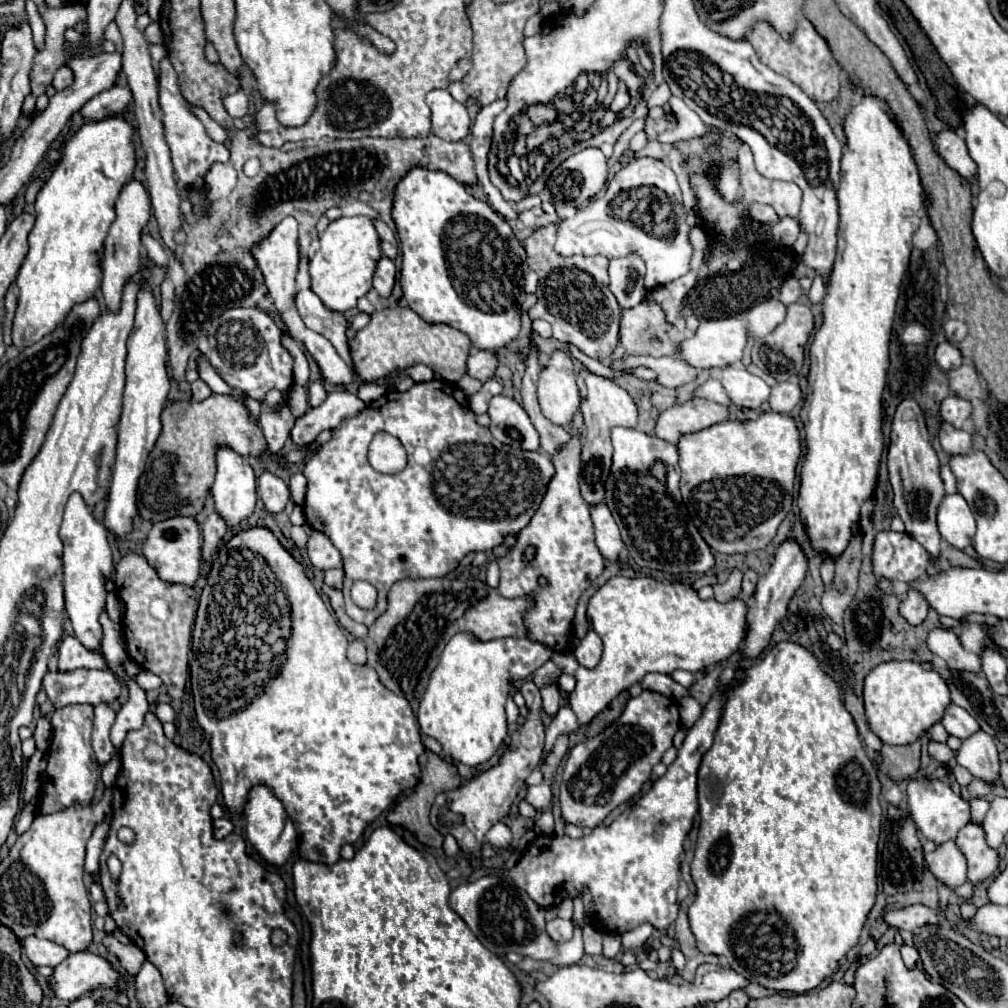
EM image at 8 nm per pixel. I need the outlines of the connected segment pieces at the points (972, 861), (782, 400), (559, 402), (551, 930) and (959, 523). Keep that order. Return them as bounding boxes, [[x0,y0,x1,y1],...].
[[957,823,999,885],[769,381,801,413],[539,349,579,427],[547,917,573,941],[937,493,975,549]]

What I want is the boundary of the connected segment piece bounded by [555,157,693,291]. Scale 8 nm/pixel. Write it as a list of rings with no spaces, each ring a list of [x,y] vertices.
[[[641,157],[615,173],[605,195],[591,199],[589,205],[559,223],[555,251],[561,257],[605,255],[607,259],[637,253],[647,267],[645,289],[651,291],[689,271],[693,245],[689,243],[691,227],[685,219],[687,213],[683,209],[681,189],[671,167],[659,159]]]

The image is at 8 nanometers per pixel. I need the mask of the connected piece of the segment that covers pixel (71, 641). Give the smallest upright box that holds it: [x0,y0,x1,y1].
[57,637,109,673]

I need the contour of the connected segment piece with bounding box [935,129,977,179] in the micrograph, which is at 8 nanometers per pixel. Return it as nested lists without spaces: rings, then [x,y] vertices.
[[[947,129],[947,131],[941,131],[937,137],[935,137],[935,147],[937,147],[937,153],[943,157],[943,161],[955,169],[961,177],[965,179],[971,179],[977,171],[977,165],[975,161],[969,157],[967,153],[967,147],[965,147],[965,141],[953,131],[953,129]]]

